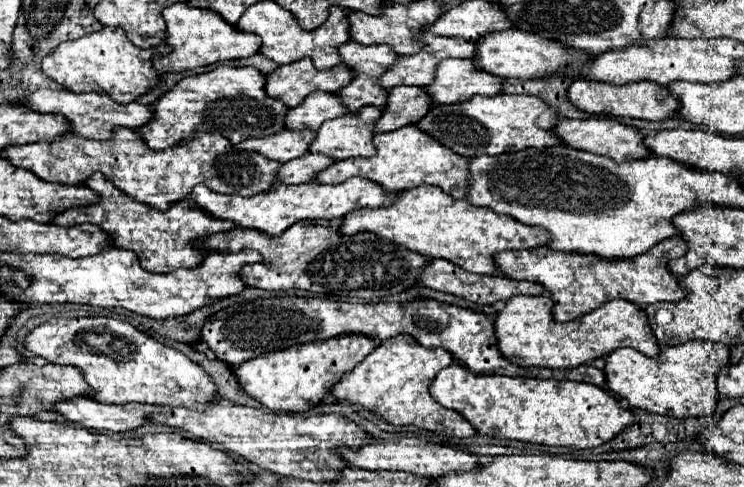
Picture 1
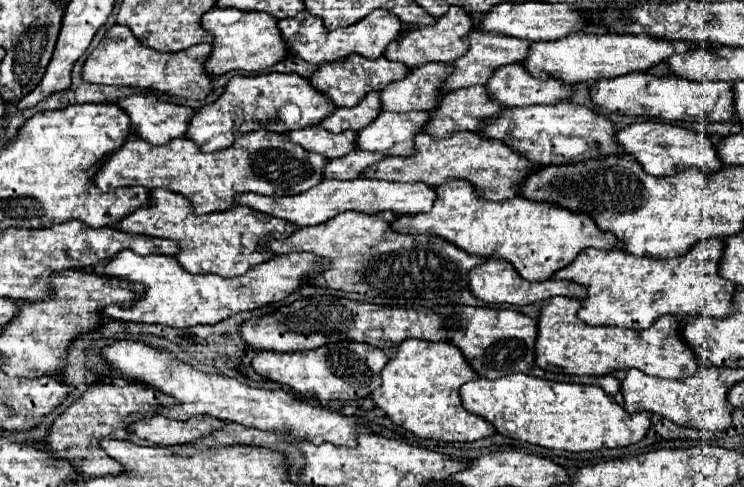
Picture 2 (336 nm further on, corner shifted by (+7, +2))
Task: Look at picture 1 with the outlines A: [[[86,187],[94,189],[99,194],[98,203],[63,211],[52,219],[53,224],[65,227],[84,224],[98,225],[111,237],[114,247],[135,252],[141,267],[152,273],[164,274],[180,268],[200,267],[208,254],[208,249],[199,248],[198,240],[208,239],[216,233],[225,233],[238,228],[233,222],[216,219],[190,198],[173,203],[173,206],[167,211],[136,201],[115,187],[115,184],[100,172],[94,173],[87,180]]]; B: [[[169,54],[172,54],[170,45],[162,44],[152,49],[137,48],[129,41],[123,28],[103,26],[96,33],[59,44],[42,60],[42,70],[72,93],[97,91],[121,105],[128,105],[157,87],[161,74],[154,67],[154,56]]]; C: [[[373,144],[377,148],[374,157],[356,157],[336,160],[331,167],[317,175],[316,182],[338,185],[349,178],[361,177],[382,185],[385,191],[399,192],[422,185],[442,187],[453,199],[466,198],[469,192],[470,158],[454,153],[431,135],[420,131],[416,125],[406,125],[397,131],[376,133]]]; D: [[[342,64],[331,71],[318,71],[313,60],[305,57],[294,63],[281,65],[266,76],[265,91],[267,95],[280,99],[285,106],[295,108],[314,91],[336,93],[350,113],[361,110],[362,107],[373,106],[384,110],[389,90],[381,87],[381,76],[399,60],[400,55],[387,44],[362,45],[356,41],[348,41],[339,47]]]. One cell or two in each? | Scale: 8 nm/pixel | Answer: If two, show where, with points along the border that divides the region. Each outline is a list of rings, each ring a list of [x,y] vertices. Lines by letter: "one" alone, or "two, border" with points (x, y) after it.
A: one
B: one
C: one
D: two, border (342, 64), (346, 64), (355, 75), (338, 93)

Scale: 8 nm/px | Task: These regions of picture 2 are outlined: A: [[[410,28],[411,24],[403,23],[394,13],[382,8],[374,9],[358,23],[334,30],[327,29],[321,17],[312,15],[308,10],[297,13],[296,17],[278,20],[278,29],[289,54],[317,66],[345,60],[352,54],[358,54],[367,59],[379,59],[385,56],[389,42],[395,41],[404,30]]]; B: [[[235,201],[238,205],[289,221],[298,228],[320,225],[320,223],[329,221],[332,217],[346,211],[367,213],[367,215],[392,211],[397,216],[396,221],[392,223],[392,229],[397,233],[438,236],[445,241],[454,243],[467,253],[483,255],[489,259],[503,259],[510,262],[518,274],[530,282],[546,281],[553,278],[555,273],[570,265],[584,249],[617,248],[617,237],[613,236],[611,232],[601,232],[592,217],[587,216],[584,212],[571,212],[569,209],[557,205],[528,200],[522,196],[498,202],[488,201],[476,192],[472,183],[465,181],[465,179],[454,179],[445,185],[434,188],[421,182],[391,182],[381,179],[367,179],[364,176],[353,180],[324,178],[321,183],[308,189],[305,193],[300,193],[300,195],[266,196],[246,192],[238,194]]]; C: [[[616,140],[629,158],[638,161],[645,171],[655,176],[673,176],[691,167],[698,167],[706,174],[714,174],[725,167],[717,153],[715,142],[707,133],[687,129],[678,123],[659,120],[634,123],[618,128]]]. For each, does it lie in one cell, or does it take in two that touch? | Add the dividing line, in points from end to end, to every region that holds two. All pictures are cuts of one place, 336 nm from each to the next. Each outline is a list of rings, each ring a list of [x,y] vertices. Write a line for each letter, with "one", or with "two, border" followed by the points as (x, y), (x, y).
A: one
B: two, border (435, 188), (436, 198), (426, 212), (405, 213), (397, 216)
C: one

